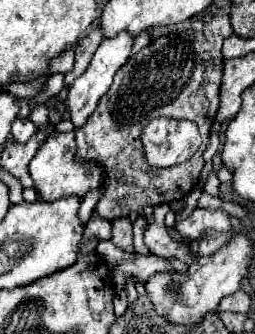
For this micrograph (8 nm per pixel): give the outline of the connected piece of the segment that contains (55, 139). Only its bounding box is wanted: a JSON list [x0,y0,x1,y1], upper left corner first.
[28,131,102,203]

